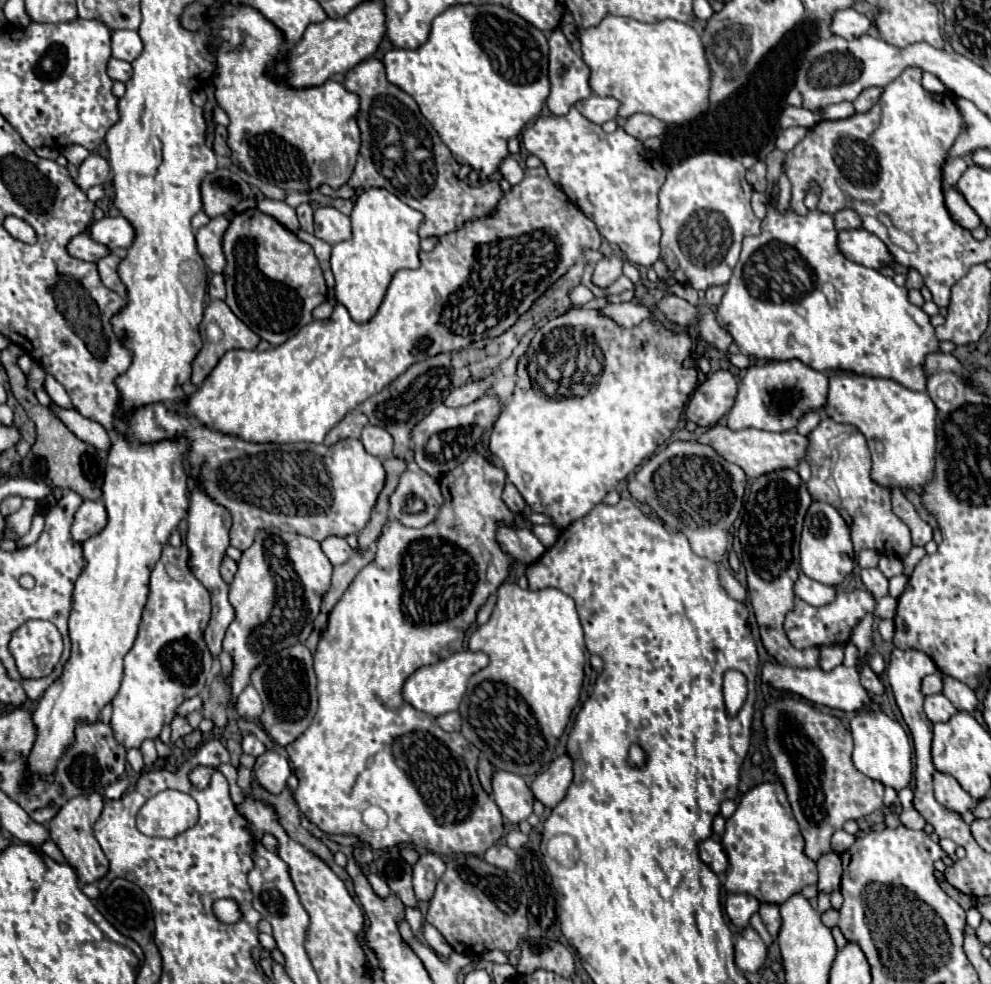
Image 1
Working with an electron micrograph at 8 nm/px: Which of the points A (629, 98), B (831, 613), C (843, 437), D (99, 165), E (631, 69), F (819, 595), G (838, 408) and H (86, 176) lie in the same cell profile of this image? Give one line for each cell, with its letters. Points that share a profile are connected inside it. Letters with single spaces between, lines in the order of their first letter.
A E
B
C
D H
F
G

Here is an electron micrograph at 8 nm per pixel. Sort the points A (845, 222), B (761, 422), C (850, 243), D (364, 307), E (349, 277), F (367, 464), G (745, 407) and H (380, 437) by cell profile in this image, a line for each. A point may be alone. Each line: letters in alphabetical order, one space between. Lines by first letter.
A
B G
C
D E
F
H

